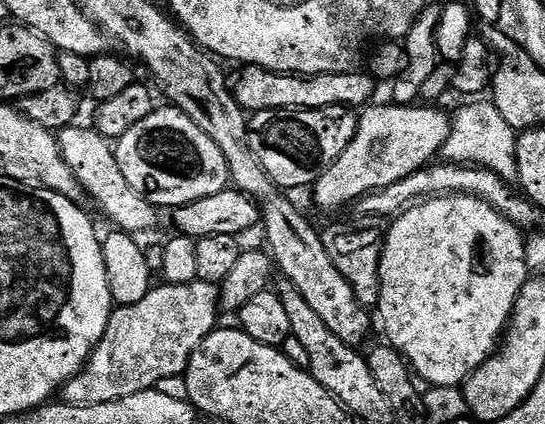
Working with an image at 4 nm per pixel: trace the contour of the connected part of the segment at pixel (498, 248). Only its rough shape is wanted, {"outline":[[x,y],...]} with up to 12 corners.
{"outline":[[475,195],[389,224],[389,346],[430,387],[494,354],[526,239]]}

